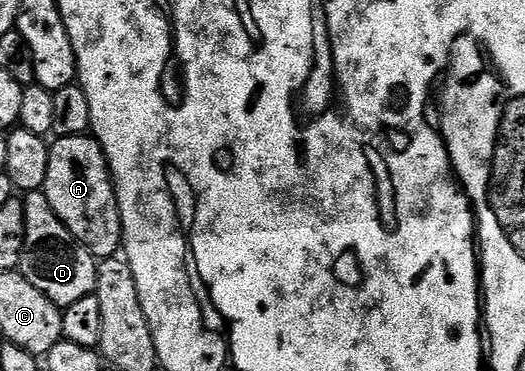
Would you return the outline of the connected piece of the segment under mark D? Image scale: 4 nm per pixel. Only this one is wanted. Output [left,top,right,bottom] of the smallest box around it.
[17,193,99,308]

